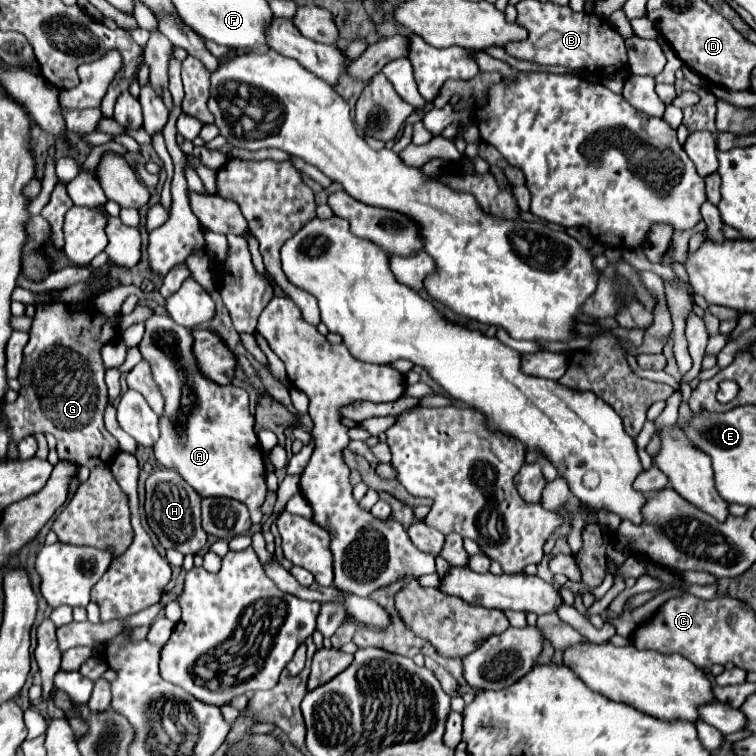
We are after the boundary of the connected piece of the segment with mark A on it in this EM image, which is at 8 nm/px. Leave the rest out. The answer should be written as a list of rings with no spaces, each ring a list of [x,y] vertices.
[[[150,316],[146,320],[146,334],[140,342],[142,356],[150,362],[152,374],[160,390],[164,392],[166,408],[160,418],[160,440],[154,444],[156,460],[164,468],[172,468],[200,492],[200,496],[226,496],[240,500],[248,506],[252,524],[262,522],[260,506],[266,496],[266,466],[262,460],[262,450],[258,438],[254,434],[254,416],[248,408],[248,392],[240,386],[220,388],[210,380],[204,380],[200,372],[196,372],[196,362],[192,360],[192,334],[184,326],[178,326],[168,316]]]

